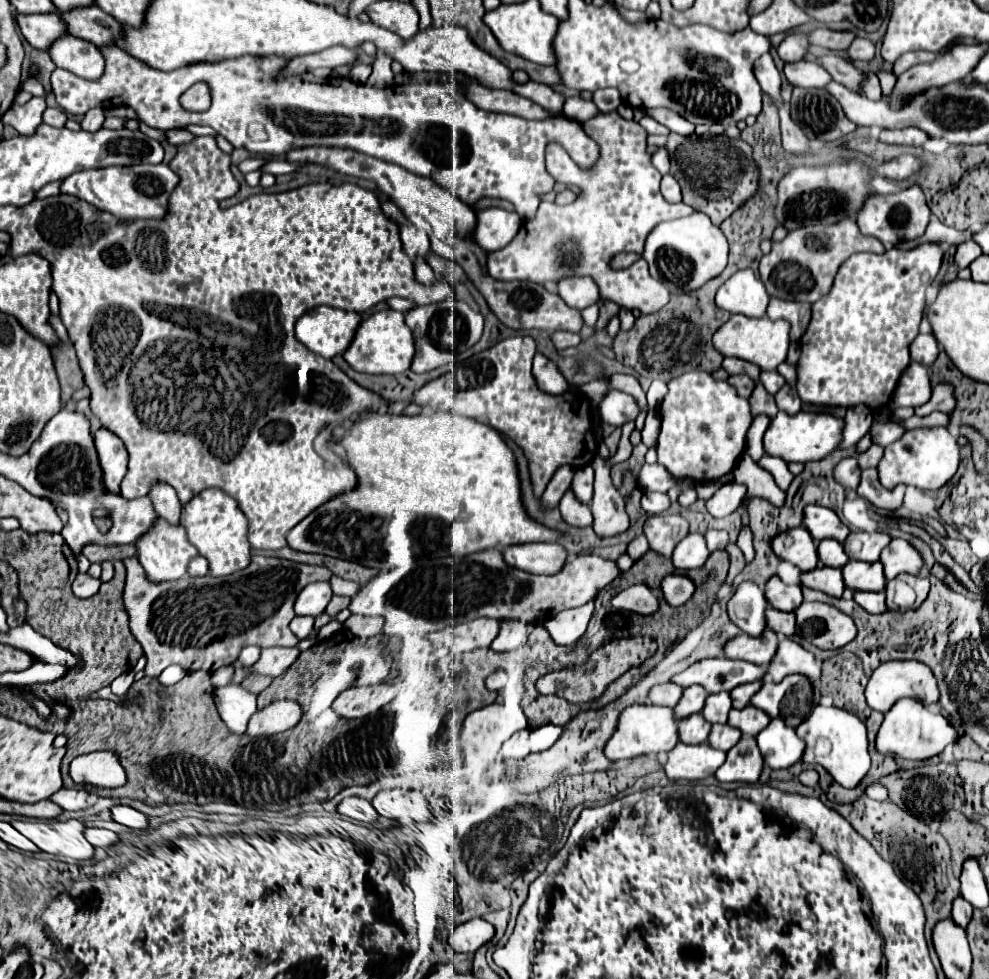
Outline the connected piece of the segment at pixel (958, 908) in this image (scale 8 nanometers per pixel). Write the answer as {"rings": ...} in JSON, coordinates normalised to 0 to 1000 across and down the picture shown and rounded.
{"rings":[[[969,916],[969,918],[965,920],[963,941],[965,941],[969,947],[973,947],[973,949],[977,949],[979,943],[983,941],[983,924],[981,924],[979,920],[975,920],[973,916]]]}

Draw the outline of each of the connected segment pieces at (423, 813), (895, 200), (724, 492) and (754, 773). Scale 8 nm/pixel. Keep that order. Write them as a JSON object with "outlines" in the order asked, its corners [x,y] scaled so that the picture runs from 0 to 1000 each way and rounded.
{"outlines":[[[[408,806],[384,808],[376,816],[376,822],[386,835],[408,839],[408,841],[411,839],[427,841],[437,837],[435,822],[425,808],[408,808]]],[[[922,189],[920,193],[914,193],[910,197],[902,199],[880,199],[874,213],[868,218],[868,232],[874,240],[890,244],[894,250],[910,250],[914,246],[926,246],[934,240],[938,228],[940,228],[940,213],[934,205],[934,197],[928,189]]],[[[744,491],[734,493],[714,512],[716,524],[720,528],[734,528],[750,516],[752,508],[754,508],[754,495],[752,493],[744,493]]],[[[750,753],[738,767],[732,781],[724,788],[728,800],[764,800],[770,788],[770,771],[762,753]]]]}

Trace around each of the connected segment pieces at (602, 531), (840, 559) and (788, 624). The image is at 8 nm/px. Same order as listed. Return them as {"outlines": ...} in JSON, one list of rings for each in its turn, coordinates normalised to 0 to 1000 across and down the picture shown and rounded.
{"outlines":[[[[603,465],[599,471],[603,491],[597,520],[601,526],[599,538],[607,549],[619,549],[637,538],[637,528],[633,524],[633,508],[627,504],[627,499],[621,497],[617,487],[619,475],[619,469],[611,469],[607,465]]],[[[833,551],[827,555],[827,571],[829,577],[837,577],[837,579],[853,579],[859,569],[853,565],[853,557],[841,551]]],[[[777,622],[775,624],[775,632],[777,632],[777,640],[785,647],[791,647],[791,649],[803,649],[805,647],[805,630],[803,626],[793,626],[793,624],[787,624],[787,622]]]]}

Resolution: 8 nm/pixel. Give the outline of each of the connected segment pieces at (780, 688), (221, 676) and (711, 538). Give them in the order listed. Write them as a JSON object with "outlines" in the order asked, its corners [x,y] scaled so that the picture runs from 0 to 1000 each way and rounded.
{"outlines":[[[[797,689],[789,698],[777,696],[777,692],[775,692],[772,698],[770,698],[770,704],[760,712],[758,718],[762,722],[775,726],[779,732],[789,732],[799,743],[807,743],[819,730],[821,722],[825,720],[823,718],[823,698],[817,692],[813,692],[813,689]]],[[[231,679],[231,681],[222,681],[214,687],[214,702],[216,704],[222,704],[226,700],[233,700],[235,698],[235,692],[237,692],[237,681]]],[[[714,542],[714,555],[716,555],[718,563],[732,561],[738,555],[736,542]]]]}

